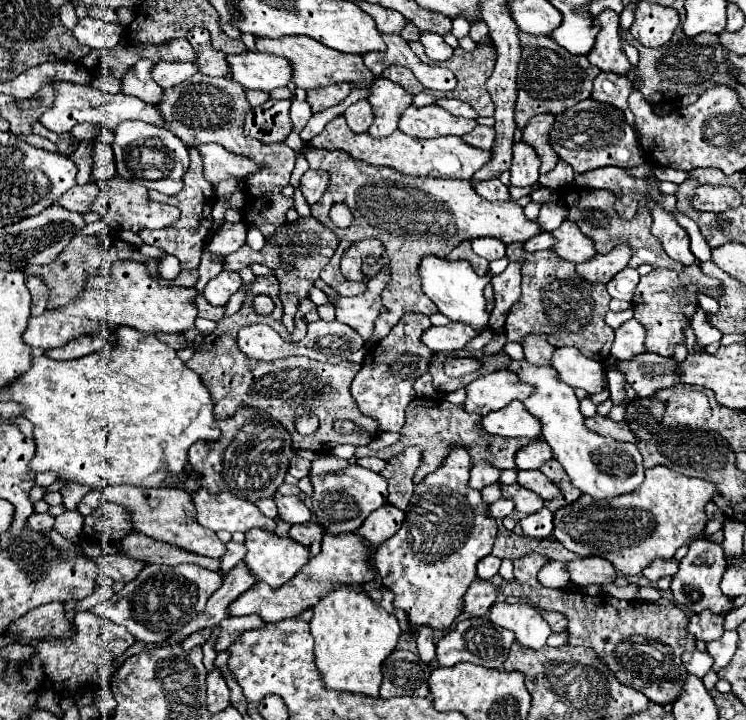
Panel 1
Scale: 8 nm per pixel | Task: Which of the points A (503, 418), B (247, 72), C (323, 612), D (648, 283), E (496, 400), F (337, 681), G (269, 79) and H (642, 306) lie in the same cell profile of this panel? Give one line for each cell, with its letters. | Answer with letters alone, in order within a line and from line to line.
A
B G
C F
D H
E

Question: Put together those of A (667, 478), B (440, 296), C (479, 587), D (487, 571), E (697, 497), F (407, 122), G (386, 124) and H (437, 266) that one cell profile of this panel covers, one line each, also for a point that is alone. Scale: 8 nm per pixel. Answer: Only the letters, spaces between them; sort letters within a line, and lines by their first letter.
A E
B H
C
D
F
G

